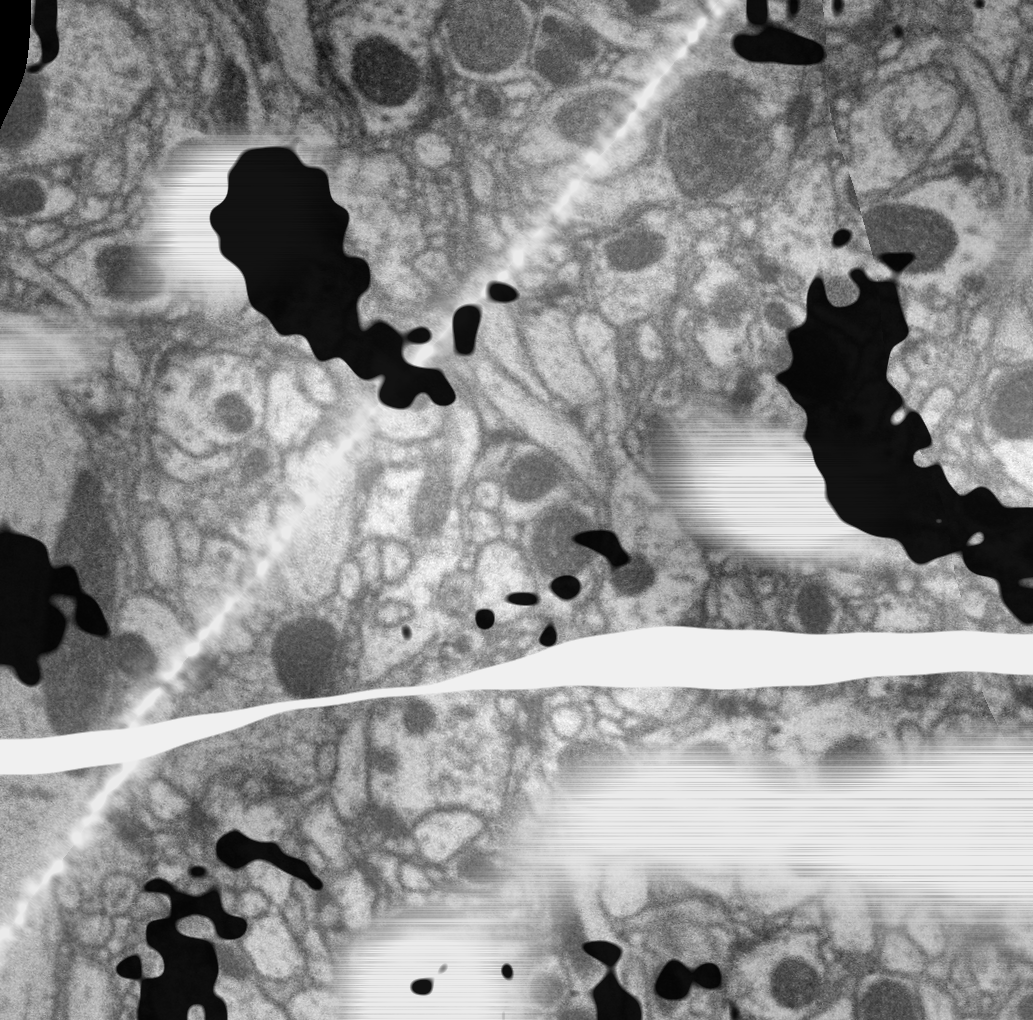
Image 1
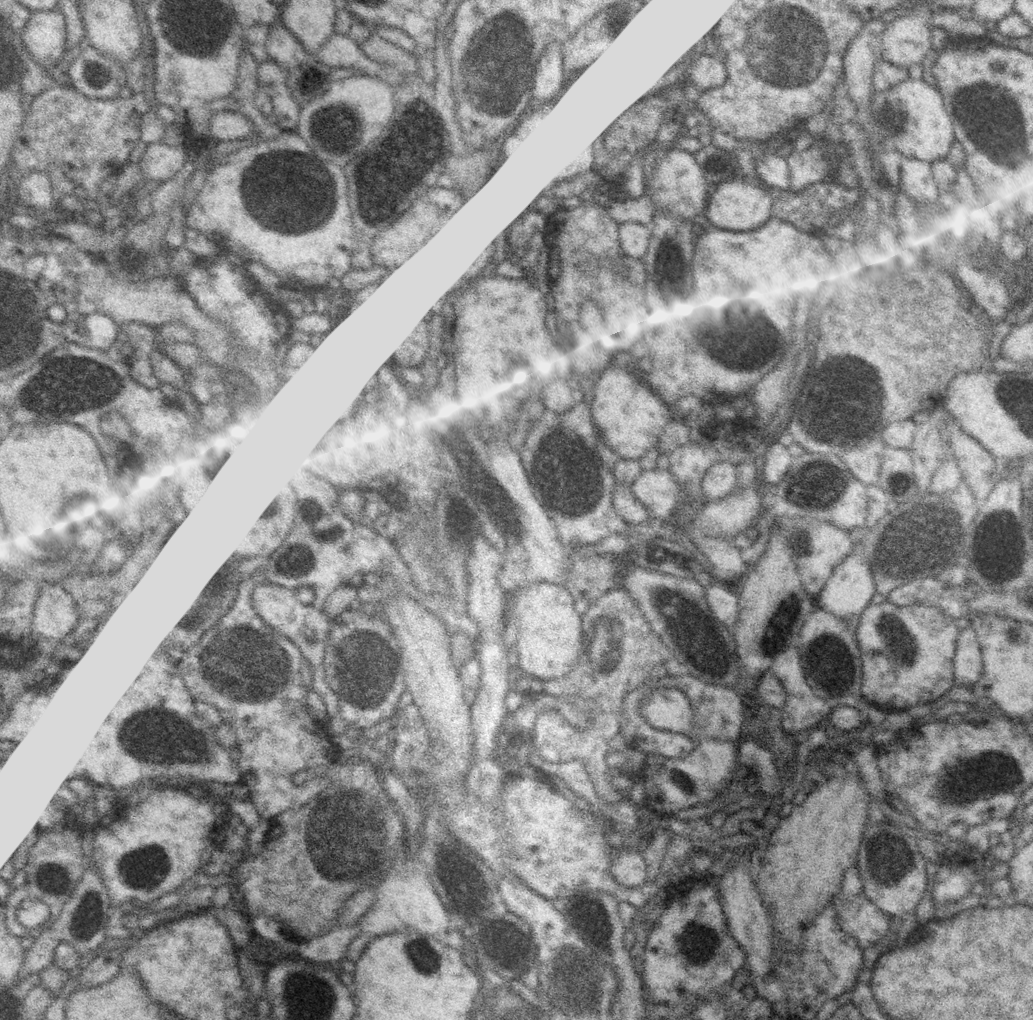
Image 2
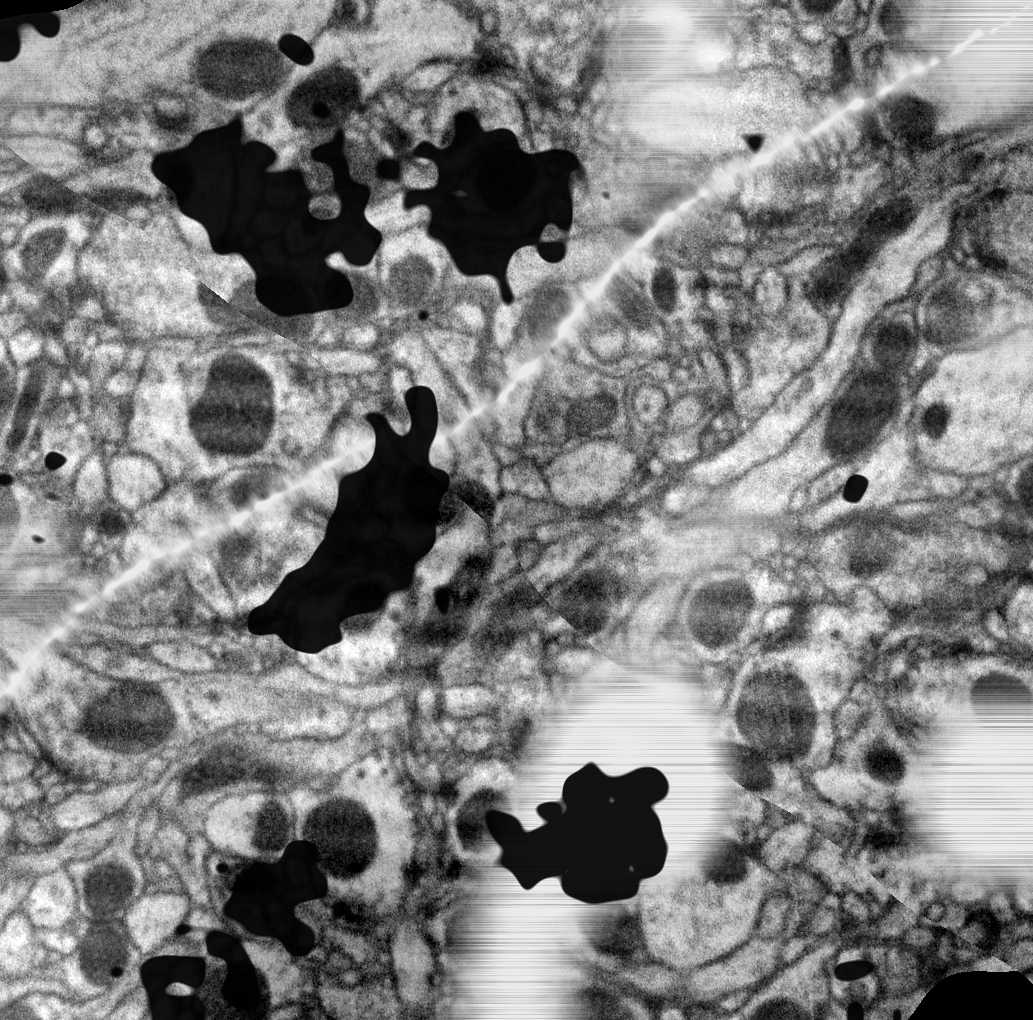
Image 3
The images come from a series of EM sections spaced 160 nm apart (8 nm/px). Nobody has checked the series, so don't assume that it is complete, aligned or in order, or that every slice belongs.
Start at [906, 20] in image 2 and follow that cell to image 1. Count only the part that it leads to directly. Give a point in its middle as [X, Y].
[316, 1008]

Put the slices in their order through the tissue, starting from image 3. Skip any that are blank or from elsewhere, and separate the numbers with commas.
3, 2, 1

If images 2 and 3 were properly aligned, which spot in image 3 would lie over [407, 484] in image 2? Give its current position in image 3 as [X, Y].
[510, 637]

